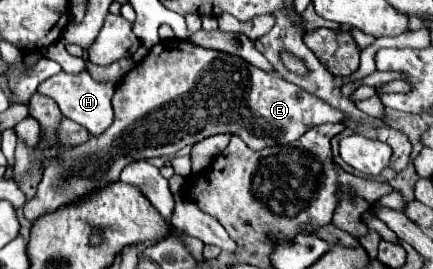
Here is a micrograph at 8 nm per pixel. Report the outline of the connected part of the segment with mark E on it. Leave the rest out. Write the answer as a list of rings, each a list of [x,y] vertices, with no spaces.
[[[176,38],[156,44],[148,52],[148,56],[118,82],[112,106],[116,120],[102,136],[90,138],[80,146],[68,148],[68,152],[62,152],[58,158],[54,158],[54,162],[46,164],[36,196],[24,204],[24,216],[28,220],[36,220],[48,210],[60,208],[70,200],[78,200],[78,196],[84,196],[94,188],[102,188],[110,182],[116,182],[122,168],[134,160],[176,154],[178,150],[214,134],[236,134],[252,150],[262,150],[272,144],[294,142],[312,126],[324,122],[340,122],[344,118],[344,114],[330,108],[326,102],[314,98],[312,94],[302,92],[302,88],[298,88],[296,84],[282,80],[276,72],[262,72],[260,68],[246,64],[246,60],[238,56],[198,48]]]

